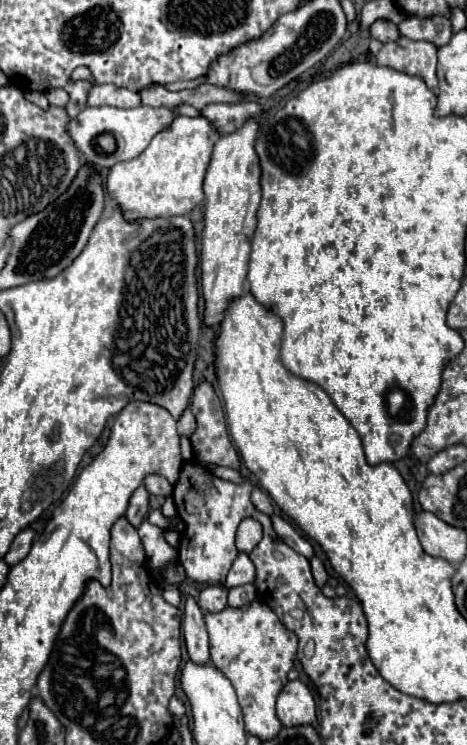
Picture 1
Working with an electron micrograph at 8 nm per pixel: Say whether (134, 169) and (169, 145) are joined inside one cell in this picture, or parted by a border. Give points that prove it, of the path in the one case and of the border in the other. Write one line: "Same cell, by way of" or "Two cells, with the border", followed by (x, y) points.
Same cell, by way of (148, 176)

